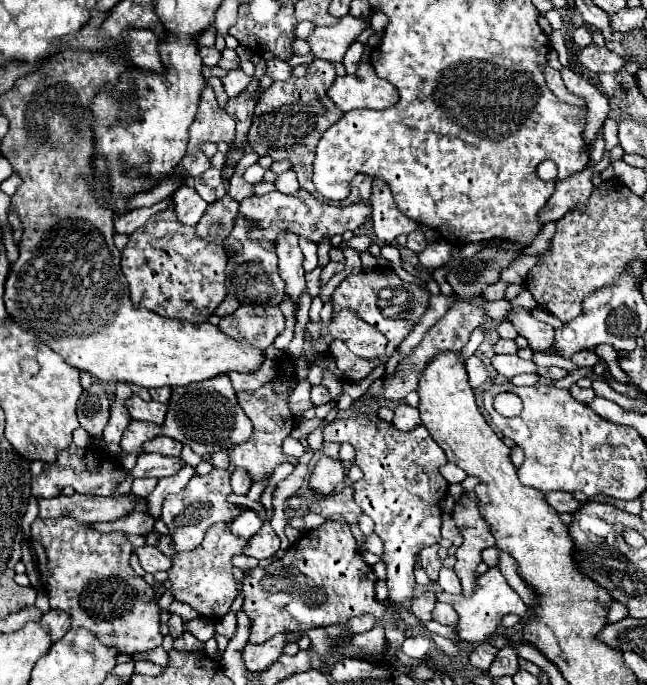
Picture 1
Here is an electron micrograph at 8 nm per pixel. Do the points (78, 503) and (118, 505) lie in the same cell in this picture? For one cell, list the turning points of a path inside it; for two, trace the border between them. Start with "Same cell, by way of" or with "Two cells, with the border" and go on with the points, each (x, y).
Same cell, by way of (100, 507)

